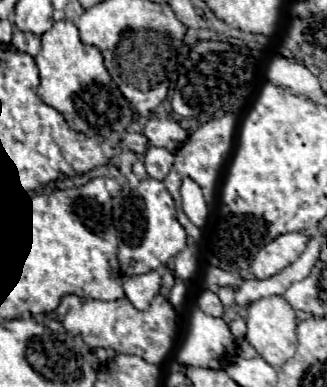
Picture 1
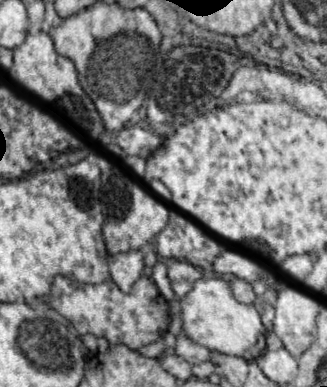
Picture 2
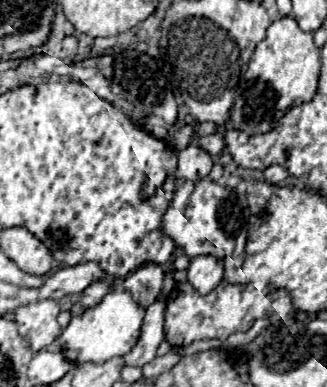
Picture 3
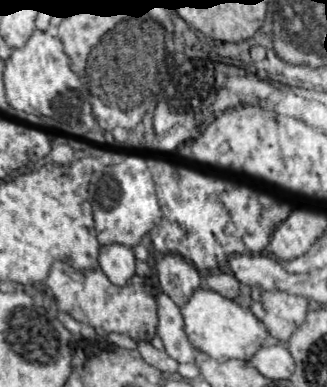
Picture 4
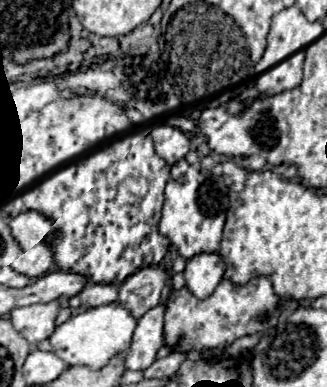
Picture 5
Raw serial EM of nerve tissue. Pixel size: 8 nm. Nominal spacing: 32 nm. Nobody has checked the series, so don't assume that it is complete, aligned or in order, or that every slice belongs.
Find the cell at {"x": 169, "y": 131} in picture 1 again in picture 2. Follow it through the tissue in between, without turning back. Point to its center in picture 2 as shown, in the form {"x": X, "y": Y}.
{"x": 138, "y": 141}

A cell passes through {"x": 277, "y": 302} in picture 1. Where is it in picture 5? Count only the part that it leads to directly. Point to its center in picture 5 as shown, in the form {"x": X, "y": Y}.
{"x": 34, "y": 323}

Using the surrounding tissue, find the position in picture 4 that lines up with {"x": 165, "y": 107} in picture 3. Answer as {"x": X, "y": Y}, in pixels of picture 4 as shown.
{"x": 163, "y": 117}

